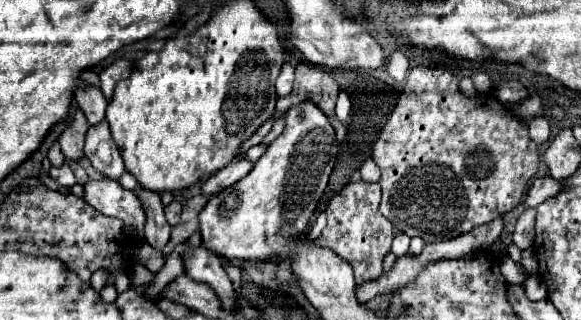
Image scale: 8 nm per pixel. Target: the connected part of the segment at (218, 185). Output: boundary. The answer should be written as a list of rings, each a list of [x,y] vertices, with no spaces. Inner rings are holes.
[[[235,159],[233,163],[229,163],[225,169],[213,173],[213,177],[209,177],[205,183],[203,183],[203,193],[209,193],[209,195],[215,195],[219,191],[223,191],[225,187],[229,185],[235,185],[241,177],[245,177],[249,173],[249,169],[253,169],[253,161],[247,161],[247,159]]]

